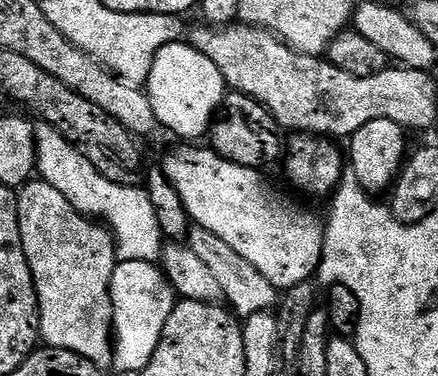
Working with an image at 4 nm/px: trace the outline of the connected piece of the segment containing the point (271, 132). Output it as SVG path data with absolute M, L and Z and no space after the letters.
M229 91L227 95L225 95L224 103L222 105L222 117L223 116L224 120L217 119L210 129L210 147L212 151L217 152L222 159L234 162L243 168L259 168L261 170L267 169L267 164L274 163L276 159L278 159L277 161L281 159L281 126L257 100L250 98L246 94L242 94L241 92Z

